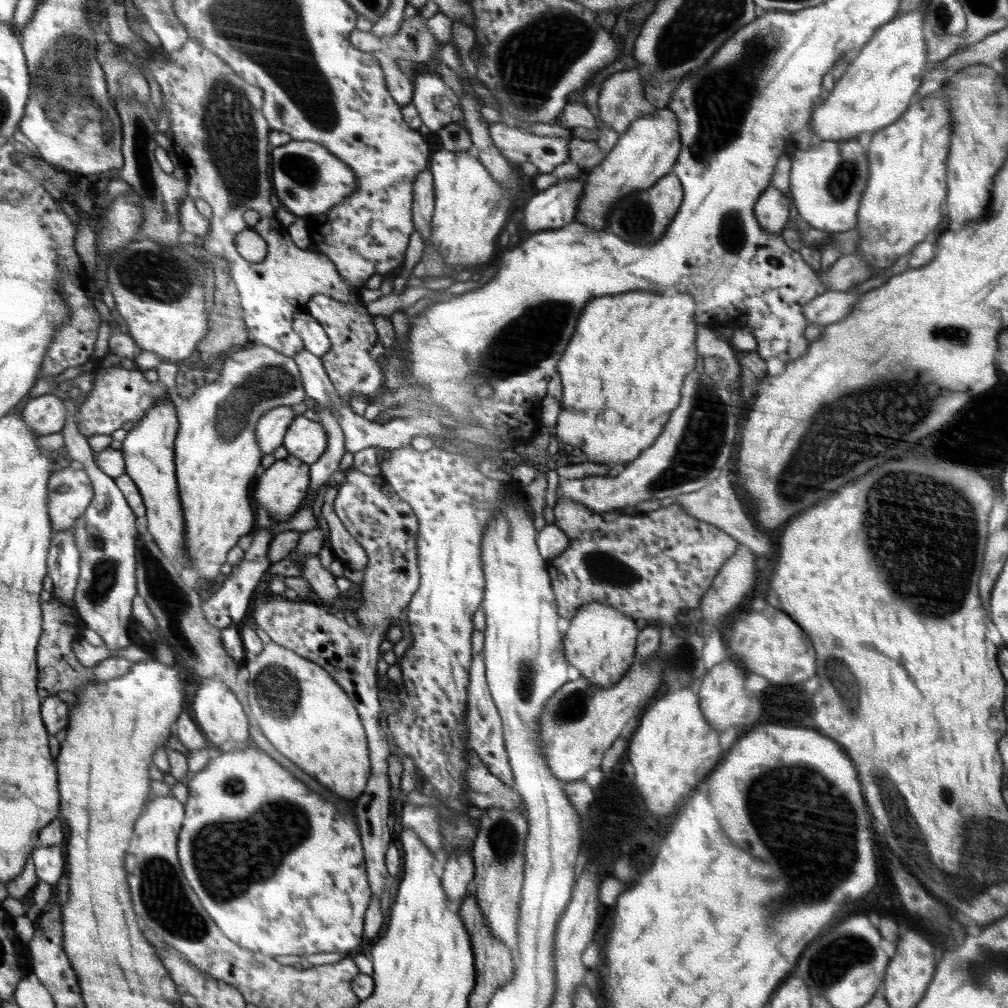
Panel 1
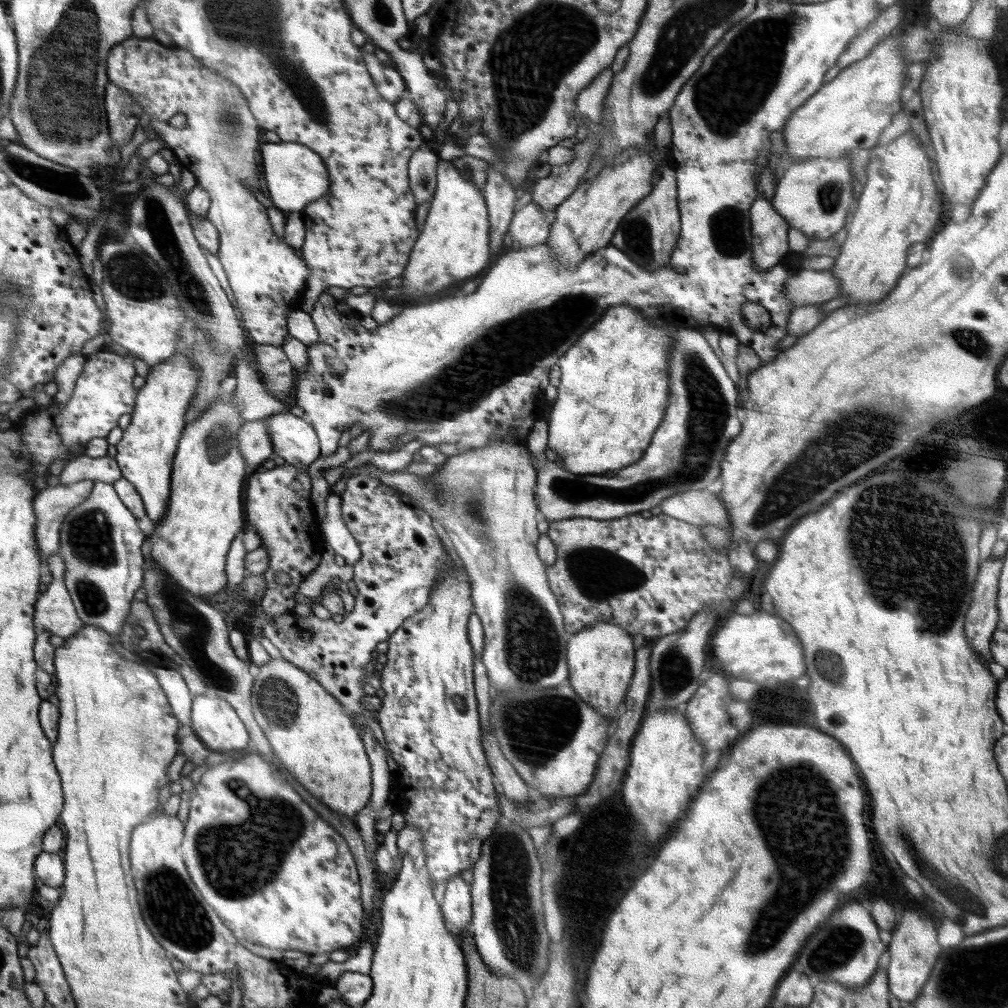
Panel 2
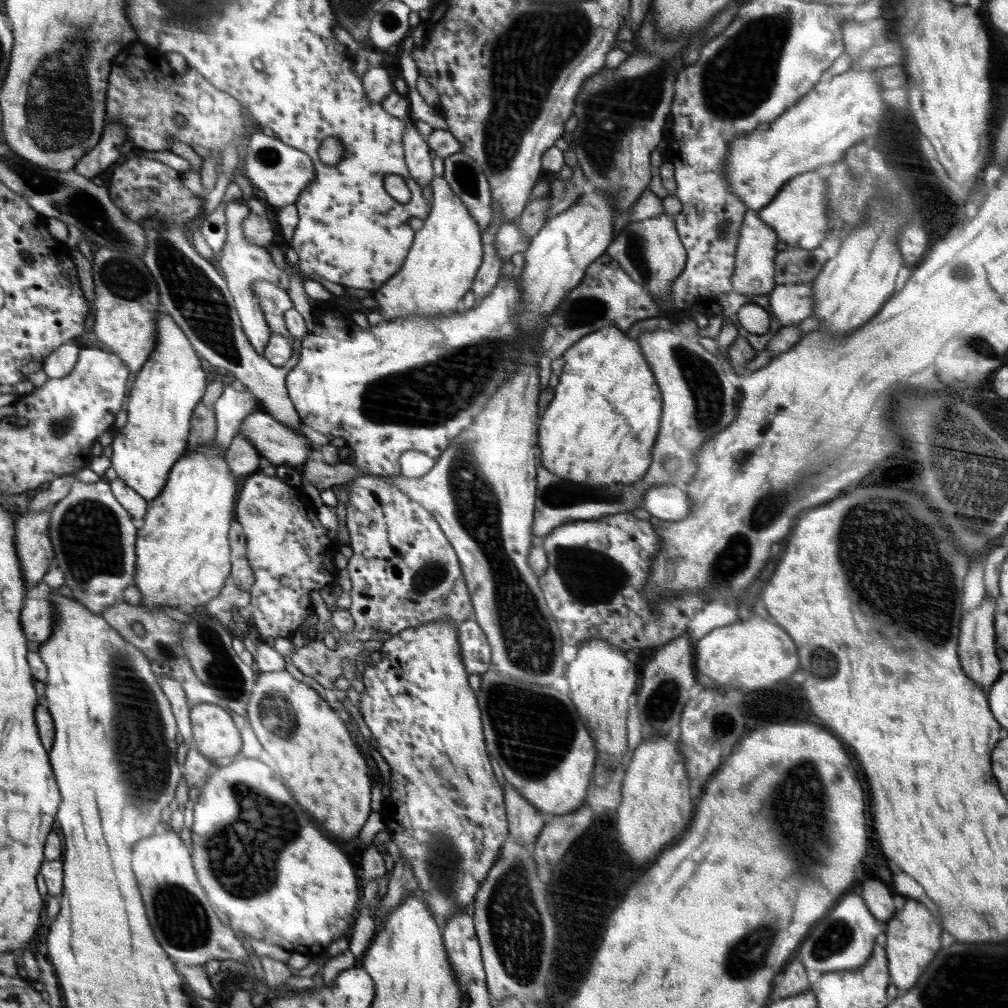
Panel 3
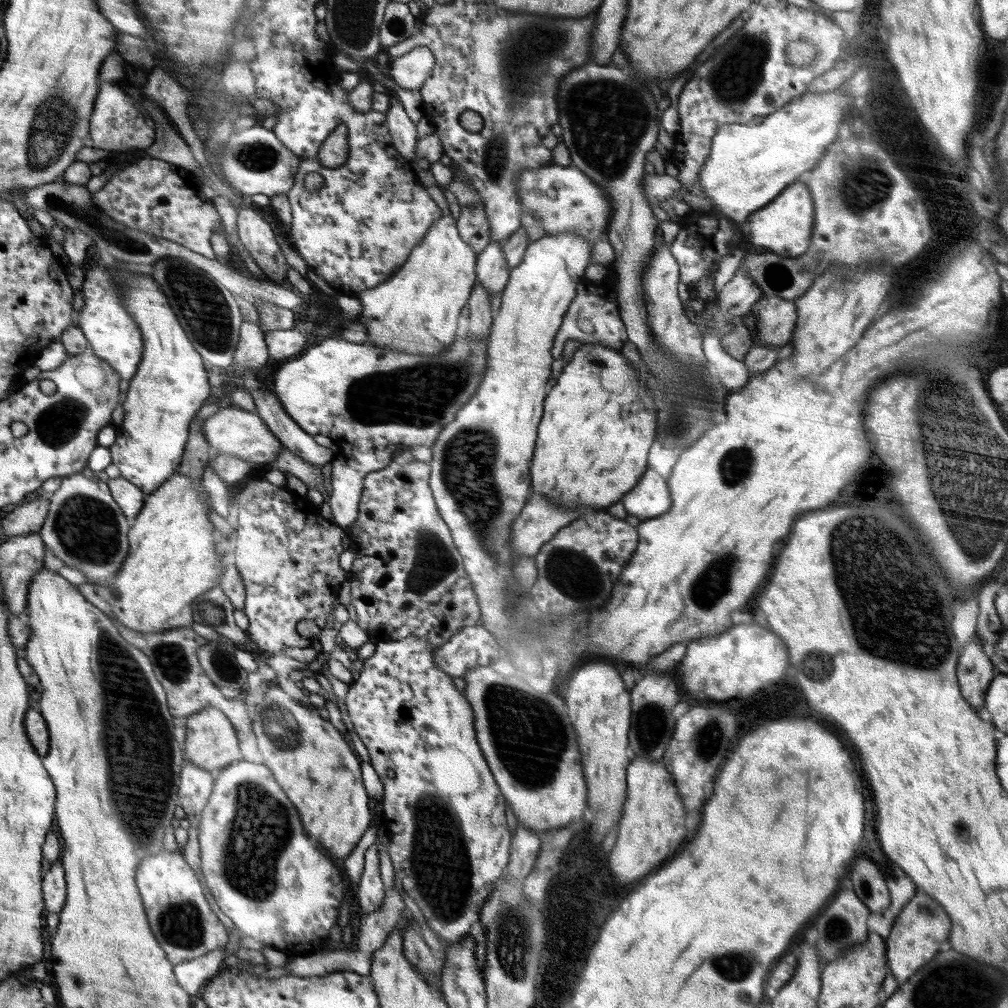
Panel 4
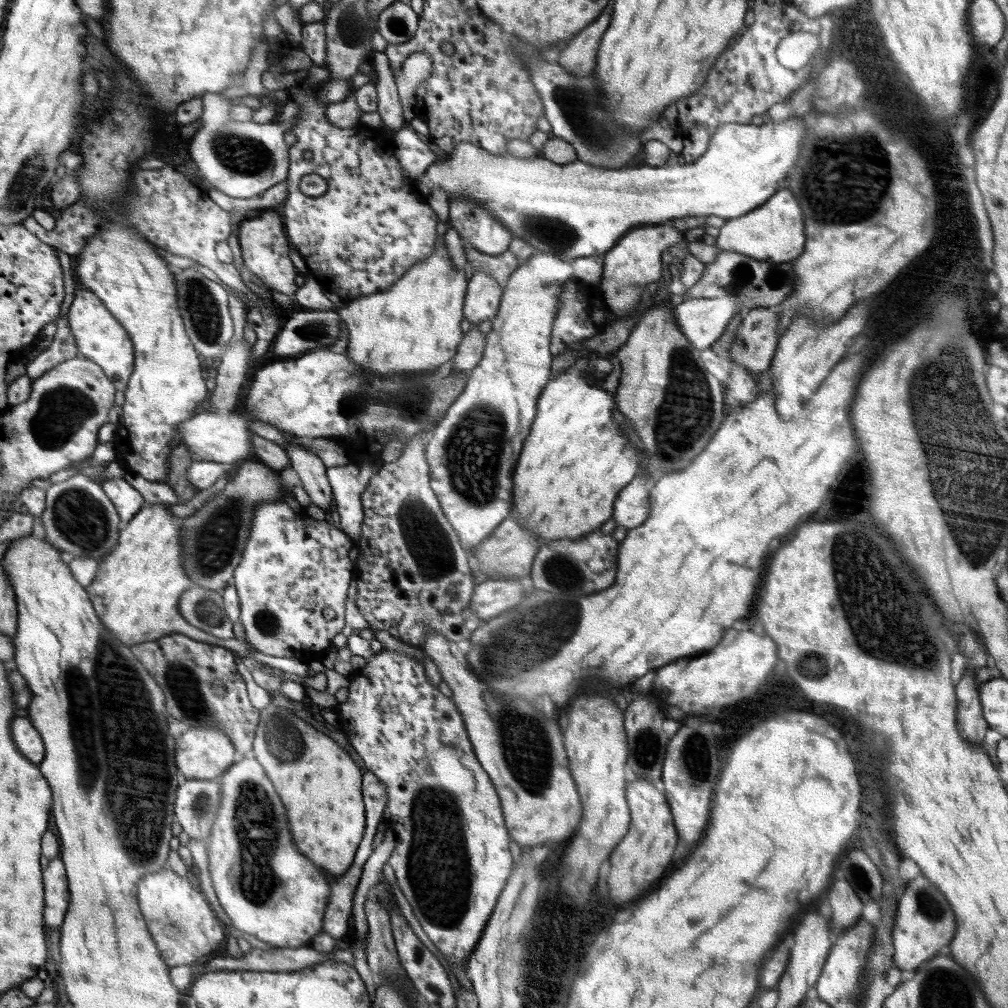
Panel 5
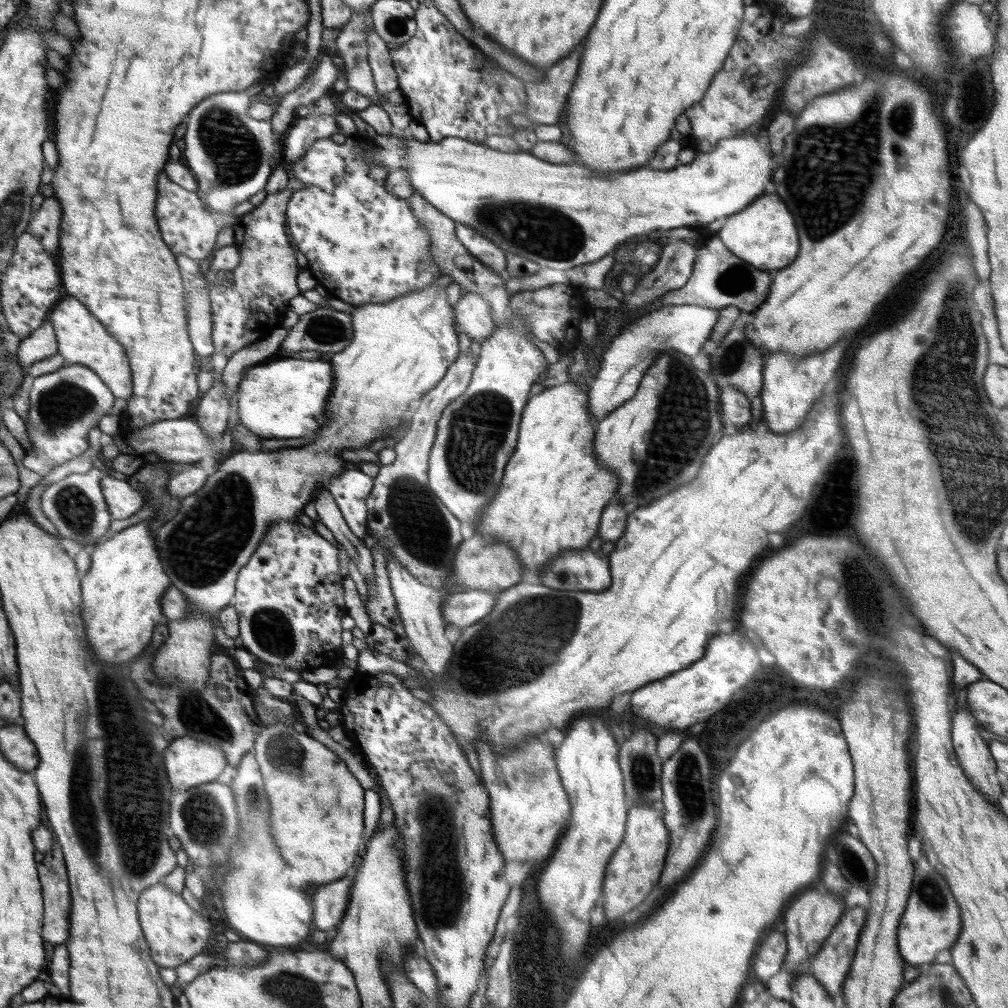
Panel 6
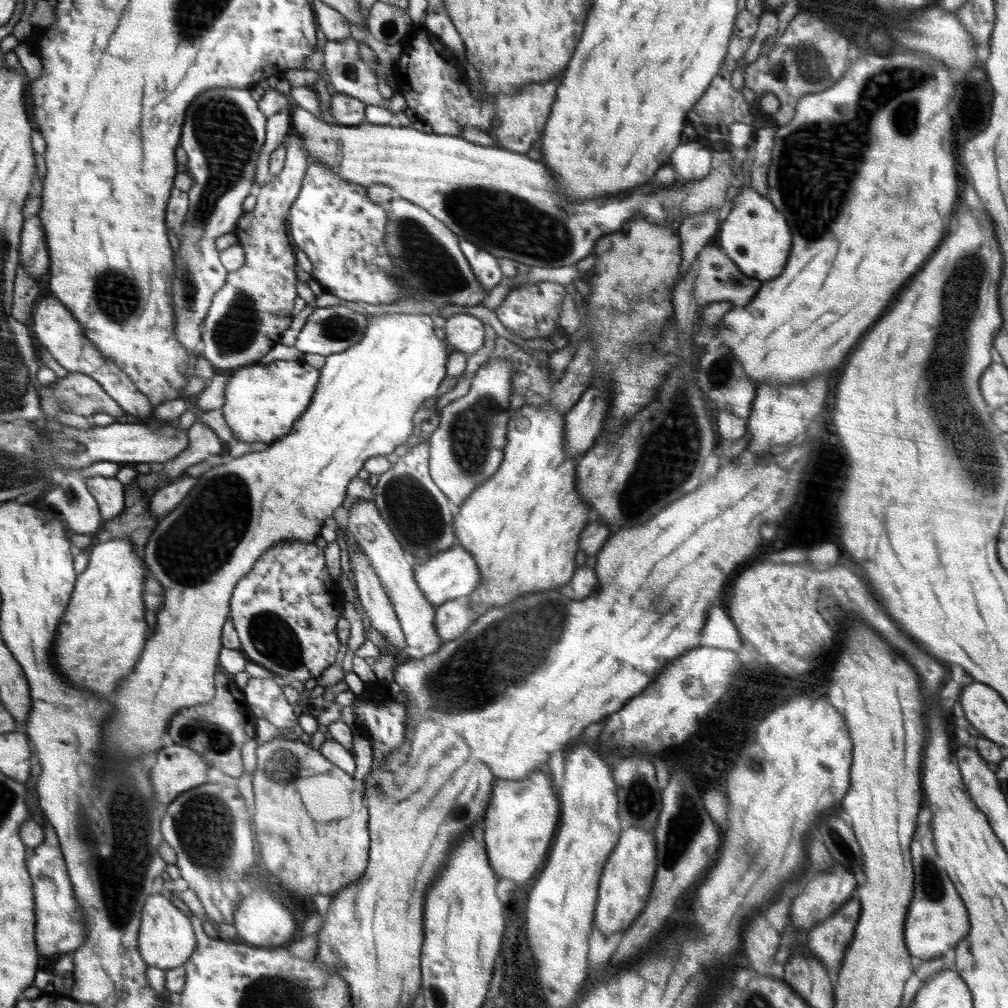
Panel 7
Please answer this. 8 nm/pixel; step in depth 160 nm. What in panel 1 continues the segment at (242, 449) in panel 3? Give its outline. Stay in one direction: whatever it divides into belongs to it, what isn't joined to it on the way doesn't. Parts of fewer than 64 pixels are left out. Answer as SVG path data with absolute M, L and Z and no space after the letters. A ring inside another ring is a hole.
M278 407L266 413L257 424L257 443L262 453L269 455L283 445L283 438L296 418L296 413L290 407Z

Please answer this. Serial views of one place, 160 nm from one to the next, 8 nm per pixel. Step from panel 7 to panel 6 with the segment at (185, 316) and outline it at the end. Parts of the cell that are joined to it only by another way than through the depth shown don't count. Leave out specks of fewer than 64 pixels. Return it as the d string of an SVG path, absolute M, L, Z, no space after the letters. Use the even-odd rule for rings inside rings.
M248 89L211 94L196 104L188 114L187 131L183 136L186 145L184 156L188 162L187 167L194 173L198 182L196 194L209 212L221 212L221 214L234 216L232 212L234 208L264 189L273 168L276 165L283 165L283 145L280 140L277 140L276 131L273 130L270 119L254 119L247 113L252 96L254 94L248 92Z

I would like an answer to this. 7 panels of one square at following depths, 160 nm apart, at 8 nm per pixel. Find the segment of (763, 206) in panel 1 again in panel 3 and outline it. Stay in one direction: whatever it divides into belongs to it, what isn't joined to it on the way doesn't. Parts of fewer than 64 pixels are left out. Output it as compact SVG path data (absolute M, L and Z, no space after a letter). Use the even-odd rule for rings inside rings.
M759 210L746 211L735 252L735 265L732 277L733 289L738 294L769 294L776 287L774 282L774 257L778 254L776 244L779 240L773 228L762 222L758 216Z

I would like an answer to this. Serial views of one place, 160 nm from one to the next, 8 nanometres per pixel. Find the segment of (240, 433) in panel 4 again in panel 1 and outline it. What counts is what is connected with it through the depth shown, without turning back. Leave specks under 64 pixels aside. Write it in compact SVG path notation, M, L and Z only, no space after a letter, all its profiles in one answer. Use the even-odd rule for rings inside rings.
M296 416L283 438L283 446L292 455L312 467L325 454L328 446L328 432L322 424Z

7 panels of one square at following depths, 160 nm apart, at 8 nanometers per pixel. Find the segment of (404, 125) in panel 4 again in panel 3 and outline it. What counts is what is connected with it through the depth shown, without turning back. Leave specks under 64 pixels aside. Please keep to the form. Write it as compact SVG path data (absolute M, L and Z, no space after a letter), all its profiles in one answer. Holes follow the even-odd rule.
M414 121L406 126L406 134L402 137L404 142L405 162L408 164L409 173L418 186L431 186L435 177L430 159L430 147L416 129Z

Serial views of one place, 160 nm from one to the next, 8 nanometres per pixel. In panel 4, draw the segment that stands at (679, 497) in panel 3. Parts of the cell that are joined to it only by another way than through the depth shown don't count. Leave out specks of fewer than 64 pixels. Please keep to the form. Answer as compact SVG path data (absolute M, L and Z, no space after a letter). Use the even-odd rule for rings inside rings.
M648 466L647 471L640 478L639 483L631 488L622 498L624 508L628 515L637 516L641 521L664 514L671 507L670 493L667 487L667 479L660 476Z

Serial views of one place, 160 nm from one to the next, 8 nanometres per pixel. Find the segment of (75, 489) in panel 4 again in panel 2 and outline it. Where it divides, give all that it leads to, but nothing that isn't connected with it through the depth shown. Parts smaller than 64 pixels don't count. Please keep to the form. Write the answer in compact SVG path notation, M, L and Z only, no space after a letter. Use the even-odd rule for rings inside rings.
M94 481L93 490L89 498L82 504L74 507L62 522L61 546L59 553L65 564L64 582L73 600L73 605L83 623L102 627L104 634L116 638L125 624L129 610L132 608L134 592L142 584L142 570L144 556L140 552L144 542L142 530L136 526L136 515L121 501L117 489L112 483Z

